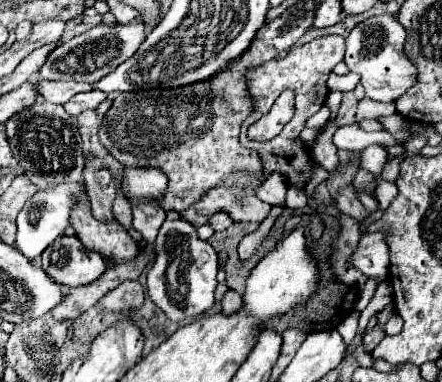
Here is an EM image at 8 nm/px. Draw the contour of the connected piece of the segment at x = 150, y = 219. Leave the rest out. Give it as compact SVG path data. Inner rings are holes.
M126 169L118 189L132 205L134 229L140 231L148 243L154 243L166 217L156 201L156 197L162 195L162 189L166 189L166 175L158 169Z

